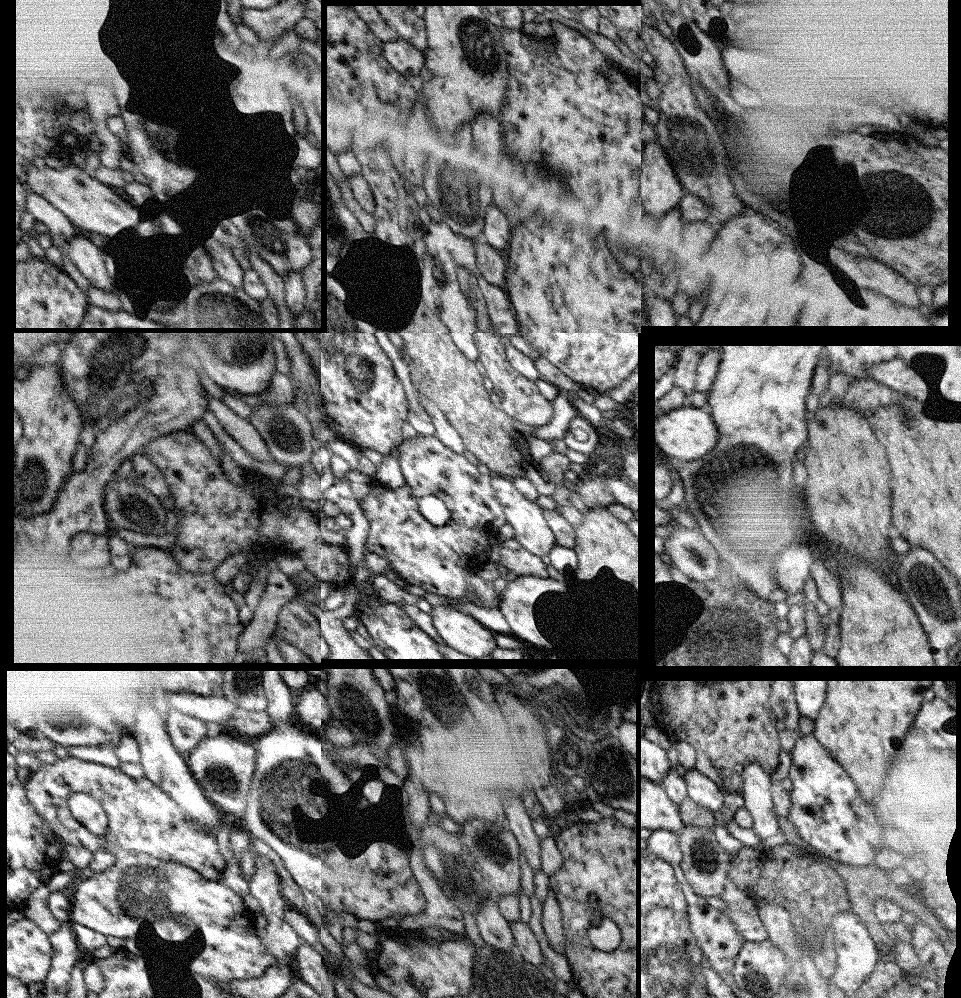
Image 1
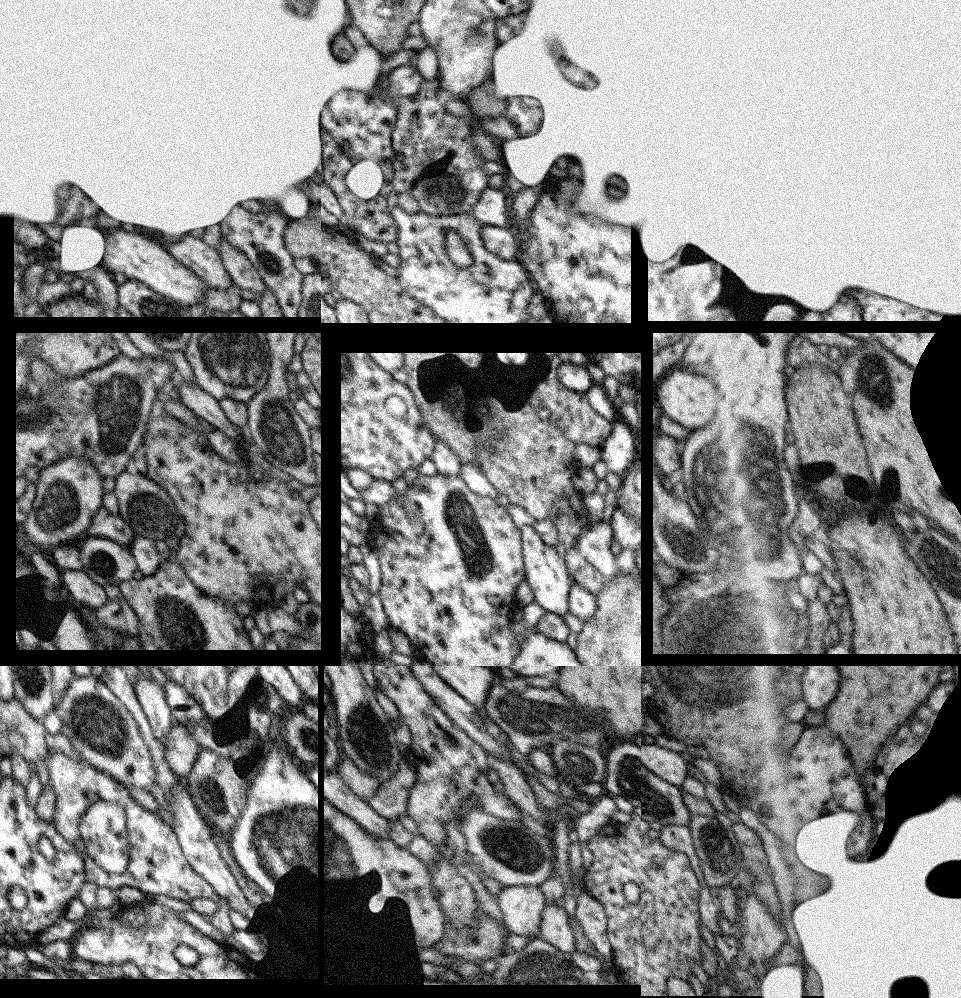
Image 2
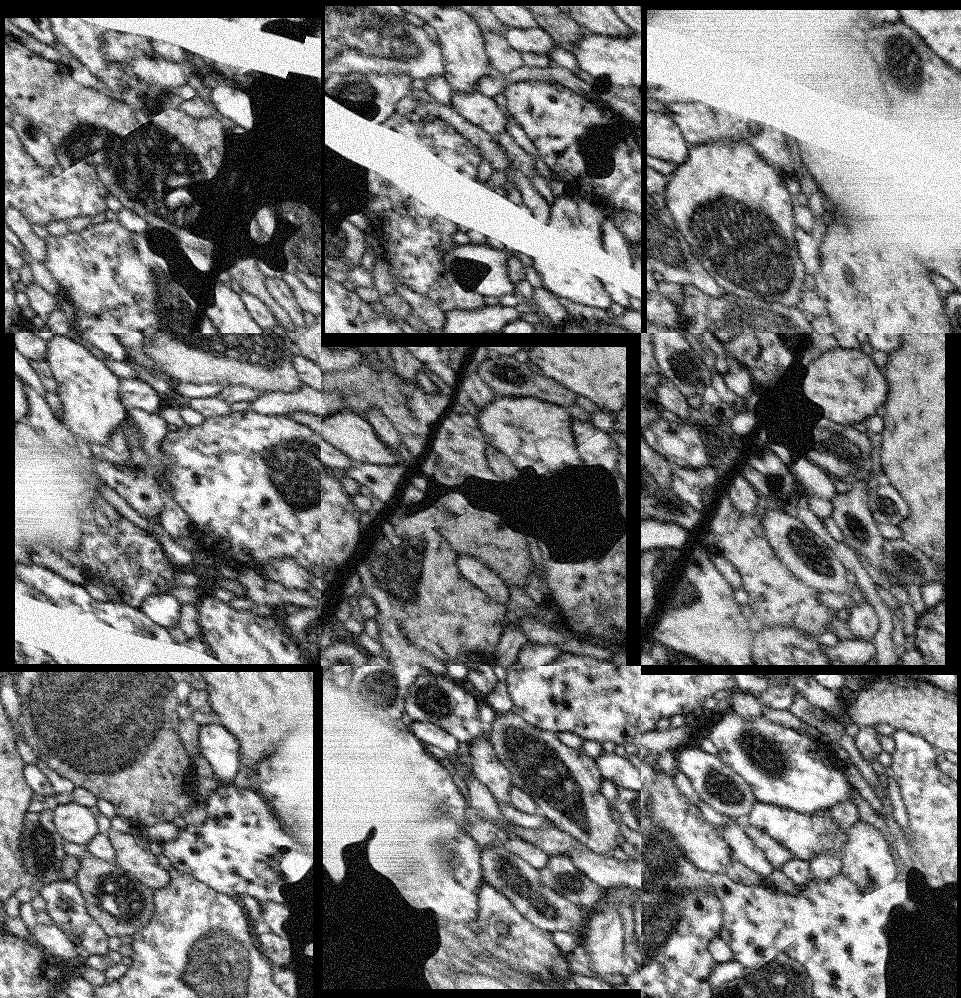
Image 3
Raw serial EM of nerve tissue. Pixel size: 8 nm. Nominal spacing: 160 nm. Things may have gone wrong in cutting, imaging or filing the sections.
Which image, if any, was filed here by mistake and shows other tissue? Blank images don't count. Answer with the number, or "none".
none

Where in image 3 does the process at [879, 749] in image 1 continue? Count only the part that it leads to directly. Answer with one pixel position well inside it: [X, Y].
[876, 292]

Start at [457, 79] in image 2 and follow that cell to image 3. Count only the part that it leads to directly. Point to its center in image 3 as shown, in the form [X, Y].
[90, 392]

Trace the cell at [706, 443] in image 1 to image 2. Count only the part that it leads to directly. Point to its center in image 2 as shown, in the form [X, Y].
[693, 402]

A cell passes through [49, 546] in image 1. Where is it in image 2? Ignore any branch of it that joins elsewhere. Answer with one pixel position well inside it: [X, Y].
[105, 525]

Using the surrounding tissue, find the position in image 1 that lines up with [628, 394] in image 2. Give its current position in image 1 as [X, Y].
[572, 380]

